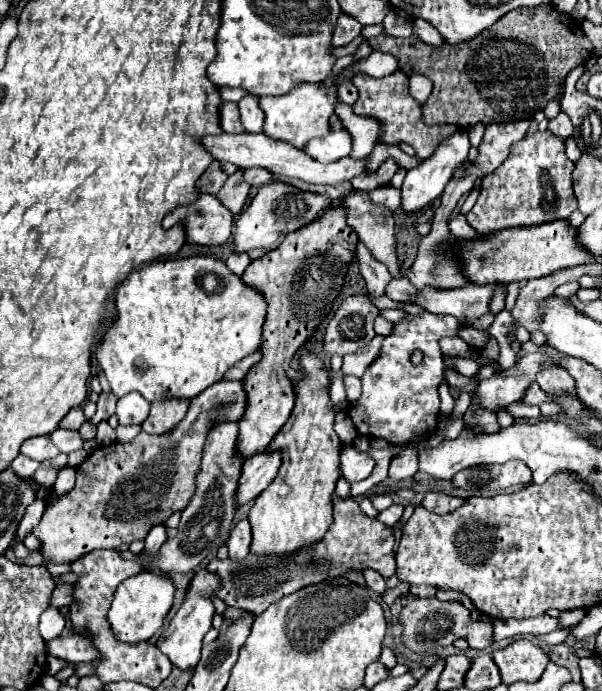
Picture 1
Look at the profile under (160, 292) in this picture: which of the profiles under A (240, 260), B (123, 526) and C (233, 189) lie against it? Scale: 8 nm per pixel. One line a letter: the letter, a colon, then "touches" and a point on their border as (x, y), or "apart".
A: touches (231, 270)
B: touches (205, 388)
C: apart

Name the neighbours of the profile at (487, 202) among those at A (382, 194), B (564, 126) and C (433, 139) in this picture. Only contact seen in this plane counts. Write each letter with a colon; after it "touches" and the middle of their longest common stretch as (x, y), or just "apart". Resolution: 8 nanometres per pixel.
A: apart
B: touches (556, 135)
C: apart

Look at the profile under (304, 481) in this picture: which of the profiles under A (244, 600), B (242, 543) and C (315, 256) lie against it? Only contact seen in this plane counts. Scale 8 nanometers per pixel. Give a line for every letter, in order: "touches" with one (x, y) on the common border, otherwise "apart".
A: touches (309, 544)
B: touches (251, 533)
C: touches (289, 416)

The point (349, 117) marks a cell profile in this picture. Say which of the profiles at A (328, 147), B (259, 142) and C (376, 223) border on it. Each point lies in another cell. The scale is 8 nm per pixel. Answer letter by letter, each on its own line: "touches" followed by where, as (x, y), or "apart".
A: touches (350, 138)
B: touches (356, 158)
C: apart

